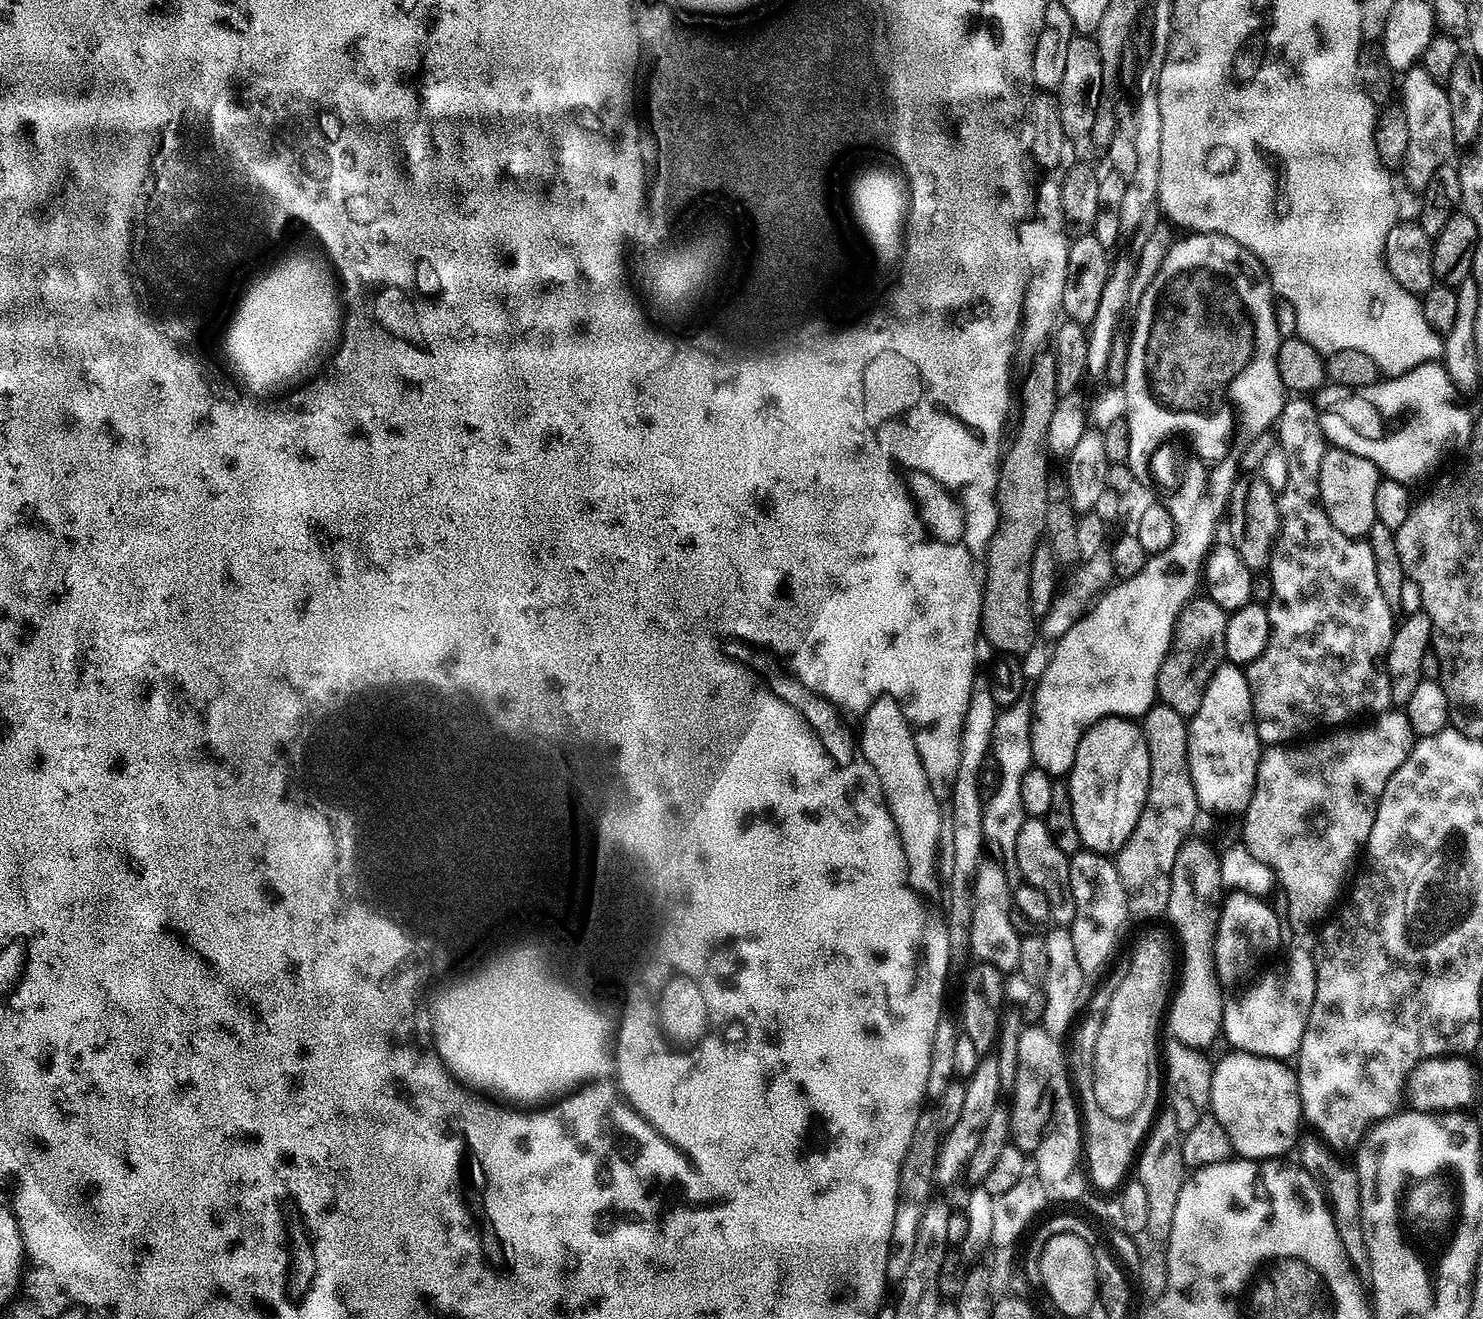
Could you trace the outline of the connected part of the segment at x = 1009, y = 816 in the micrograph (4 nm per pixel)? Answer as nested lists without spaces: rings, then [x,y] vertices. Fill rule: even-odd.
[[[1025,698],[1019,700],[1010,708],[997,711],[994,730],[992,731],[991,755],[994,757],[995,767],[1004,764],[1004,773],[998,776],[1003,780],[1004,788],[995,785],[992,797],[987,797],[982,814],[982,830],[984,831],[984,843],[989,853],[993,852],[995,859],[1002,865],[1008,874],[1016,872],[1016,843],[1018,842],[1018,830],[1022,830],[1022,822],[1026,819],[1022,806],[1022,774],[1026,774],[1024,768],[1024,756],[1012,756],[1012,752],[1028,752],[1030,746],[1030,734],[1032,733],[1032,701]]]

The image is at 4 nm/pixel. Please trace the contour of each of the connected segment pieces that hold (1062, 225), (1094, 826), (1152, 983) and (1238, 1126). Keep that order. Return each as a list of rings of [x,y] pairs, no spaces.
[[[1048,174],[1034,188],[1034,207],[1028,219],[1020,223],[1018,238],[1028,263],[1028,290],[1024,295],[1023,343],[1040,346],[1044,338],[1053,333],[1062,312],[1062,290],[1066,286],[1066,262],[1070,259],[1070,225],[1064,216],[1064,203],[1060,180]]]
[[[1108,716],[1084,729],[1084,736],[1078,742],[1078,754],[1074,754],[1074,766],[1066,779],[1081,845],[1089,852],[1098,852],[1106,857],[1121,852],[1130,834],[1134,834],[1138,818],[1142,818],[1150,790],[1150,750],[1146,746],[1143,727],[1132,718]]]
[[[1144,936],[1132,948],[1132,956],[1127,957],[1128,972],[1122,978],[1122,983],[1118,986],[1118,990],[1114,990],[1114,998],[1110,998],[1110,1002],[1104,1011],[1102,1018],[1102,1026],[1096,1031],[1096,1045],[1092,1051],[1090,1061],[1090,1073],[1092,1072],[1092,1096],[1096,1099],[1096,1104],[1101,1108],[1104,1116],[1109,1116],[1115,1120],[1131,1120],[1136,1116],[1138,1106],[1142,1106],[1149,1099],[1148,1083],[1152,1080],[1152,1059],[1156,1056],[1156,1035],[1162,1032],[1162,1021],[1166,1016],[1166,992],[1164,996],[1164,983],[1168,980],[1168,952],[1164,949],[1164,944],[1160,940],[1155,940],[1152,936]]]
[[[1235,1050],[1215,1061],[1212,1069],[1214,1083],[1210,1086],[1210,1114],[1222,1122],[1226,1134],[1230,1134],[1233,1153],[1246,1160],[1274,1160],[1284,1158],[1288,1151],[1297,1147],[1301,1139],[1302,1113],[1300,1087],[1295,1071],[1285,1061],[1272,1060],[1269,1056],[1254,1056]]]

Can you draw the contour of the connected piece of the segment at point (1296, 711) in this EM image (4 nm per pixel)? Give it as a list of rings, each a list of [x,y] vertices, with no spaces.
[[[1296,394],[1291,398],[1285,399],[1280,417],[1275,422],[1274,431],[1278,441],[1278,447],[1286,454],[1286,486],[1276,497],[1276,505],[1280,511],[1280,533],[1276,536],[1276,544],[1272,547],[1272,561],[1268,563],[1266,575],[1274,582],[1274,594],[1272,600],[1266,606],[1268,617],[1270,618],[1270,638],[1266,642],[1266,650],[1258,654],[1254,663],[1247,665],[1246,675],[1250,694],[1252,695],[1252,714],[1256,717],[1256,733],[1264,746],[1284,746],[1289,742],[1299,741],[1307,732],[1312,732],[1315,728],[1328,730],[1333,726],[1344,726],[1349,722],[1356,722],[1359,716],[1364,718],[1375,718],[1382,712],[1387,712],[1393,707],[1392,695],[1390,694],[1390,678],[1386,667],[1386,657],[1390,650],[1392,633],[1395,632],[1397,621],[1392,620],[1394,609],[1386,602],[1386,597],[1382,594],[1378,586],[1378,574],[1374,567],[1374,550],[1370,550],[1367,539],[1347,536],[1330,522],[1326,510],[1320,505],[1320,471],[1322,470],[1322,458],[1330,447],[1324,438],[1324,431],[1320,425],[1320,410],[1311,399],[1303,395]]]

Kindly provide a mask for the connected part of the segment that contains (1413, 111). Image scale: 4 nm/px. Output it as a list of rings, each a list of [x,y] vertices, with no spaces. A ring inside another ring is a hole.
[[[1423,66],[1408,69],[1401,80],[1398,84],[1398,96],[1404,99],[1402,111],[1406,126],[1410,126],[1410,146],[1406,148],[1402,173],[1404,172],[1405,178],[1409,180],[1407,183],[1413,189],[1423,190],[1430,182],[1434,170],[1449,163],[1453,159],[1452,151],[1457,151],[1458,148],[1454,142],[1454,122],[1450,118],[1450,98],[1447,87],[1434,82],[1434,78]]]

